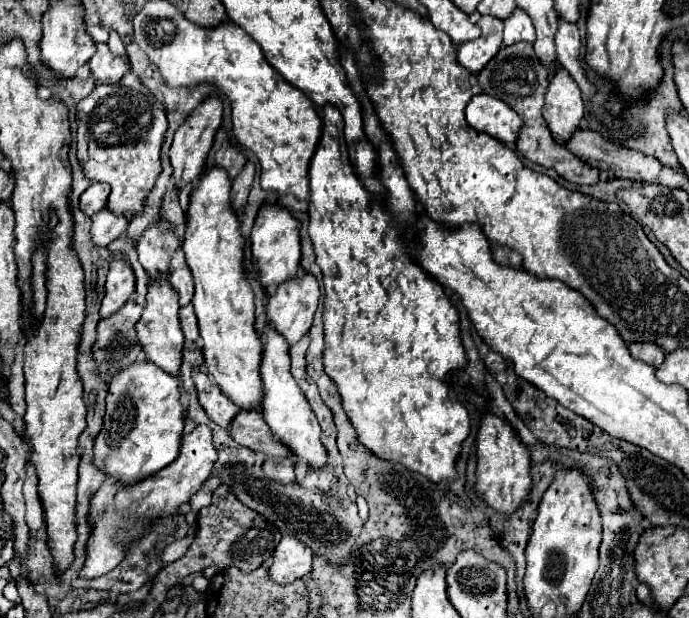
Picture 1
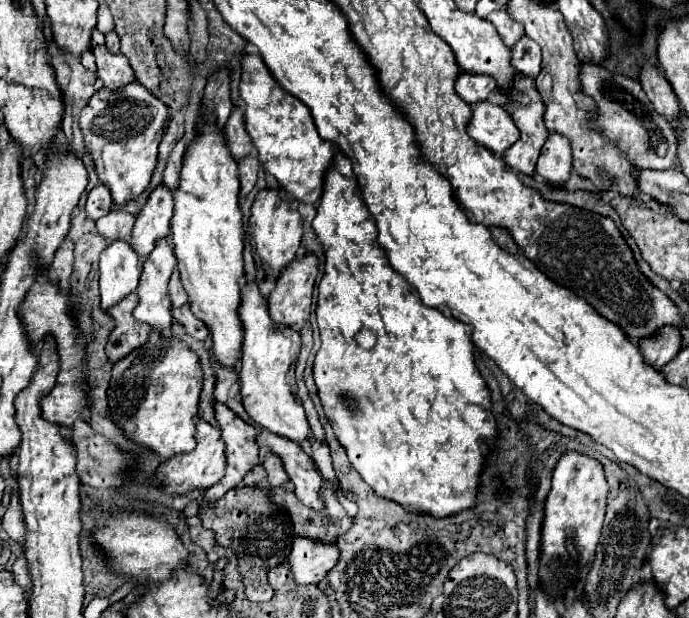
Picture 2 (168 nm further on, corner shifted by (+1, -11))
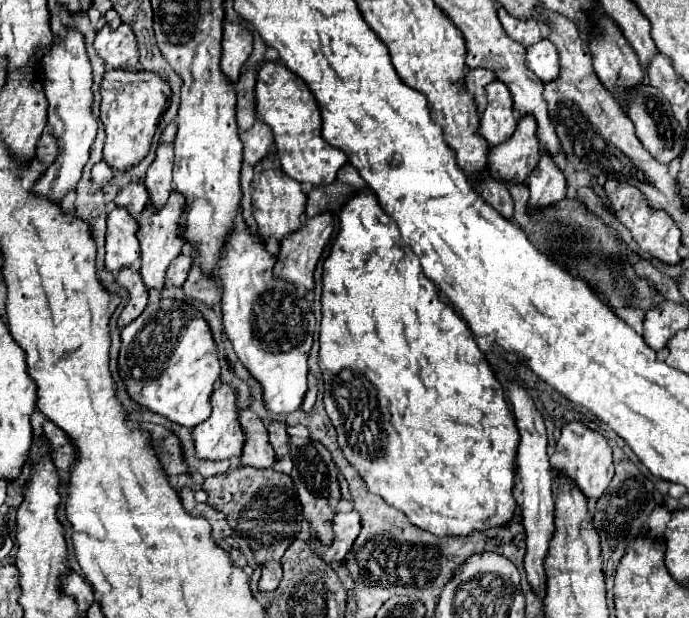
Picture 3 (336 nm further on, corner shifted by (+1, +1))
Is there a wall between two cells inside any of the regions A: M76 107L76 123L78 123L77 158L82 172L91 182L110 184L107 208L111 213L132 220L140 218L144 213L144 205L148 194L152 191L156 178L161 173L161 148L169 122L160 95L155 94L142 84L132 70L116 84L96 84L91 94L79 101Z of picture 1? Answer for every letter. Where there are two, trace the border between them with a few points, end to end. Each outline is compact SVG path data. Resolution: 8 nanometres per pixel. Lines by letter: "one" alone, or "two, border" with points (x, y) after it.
A: one

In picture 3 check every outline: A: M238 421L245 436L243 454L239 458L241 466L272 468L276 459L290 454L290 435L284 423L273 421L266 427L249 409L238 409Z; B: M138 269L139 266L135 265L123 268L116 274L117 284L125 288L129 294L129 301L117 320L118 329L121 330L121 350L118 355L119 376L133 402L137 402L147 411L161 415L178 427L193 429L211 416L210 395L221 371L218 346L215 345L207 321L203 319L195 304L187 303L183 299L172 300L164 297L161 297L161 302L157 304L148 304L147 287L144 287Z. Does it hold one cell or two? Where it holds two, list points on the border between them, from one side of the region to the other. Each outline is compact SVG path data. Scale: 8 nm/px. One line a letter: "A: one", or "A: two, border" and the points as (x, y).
A: two, border (268, 427), (267, 439), (276, 458)
B: two, border (148, 304), (132, 321), (120, 329)

